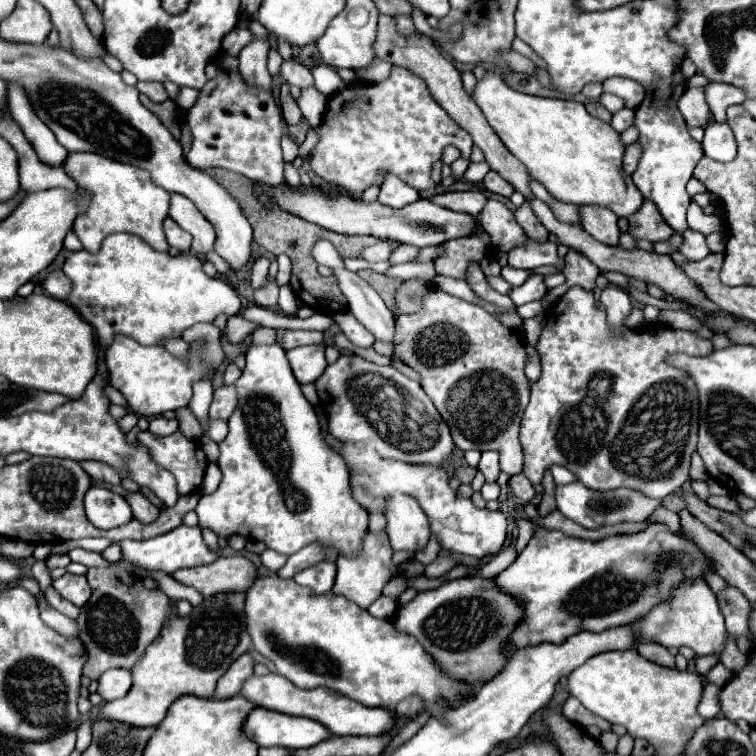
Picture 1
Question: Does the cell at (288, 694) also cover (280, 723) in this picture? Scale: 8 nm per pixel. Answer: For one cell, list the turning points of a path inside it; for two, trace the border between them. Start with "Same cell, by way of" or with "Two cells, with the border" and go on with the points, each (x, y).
Two cells, with the border (255, 707), (274, 709), (276, 712), (286, 713), (290, 716), (310, 717), (310, 720), (317, 720), (321, 724)

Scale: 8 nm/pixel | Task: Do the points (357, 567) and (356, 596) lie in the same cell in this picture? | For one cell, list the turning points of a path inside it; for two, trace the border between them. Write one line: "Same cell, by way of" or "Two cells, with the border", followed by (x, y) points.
Same cell, by way of (355, 582)

